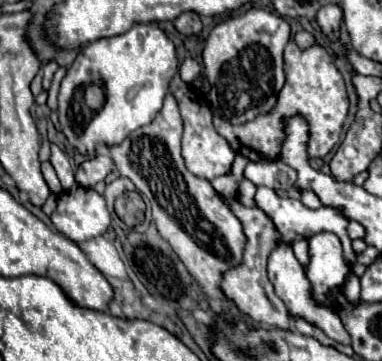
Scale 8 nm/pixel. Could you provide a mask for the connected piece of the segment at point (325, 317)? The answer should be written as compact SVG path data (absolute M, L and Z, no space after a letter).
M280 242L276 246L276 250L270 254L268 258L268 278L270 282L274 284L274 290L278 294L278 298L288 306L290 314L292 316L298 316L298 318L304 318L306 322L322 328L326 332L328 338L340 342L340 344L350 344L352 340L348 338L348 332L344 330L344 324L340 320L340 316L330 308L330 306L318 306L314 300L312 300L312 294L310 294L310 282L304 274L304 266L296 260L290 244L284 244Z

